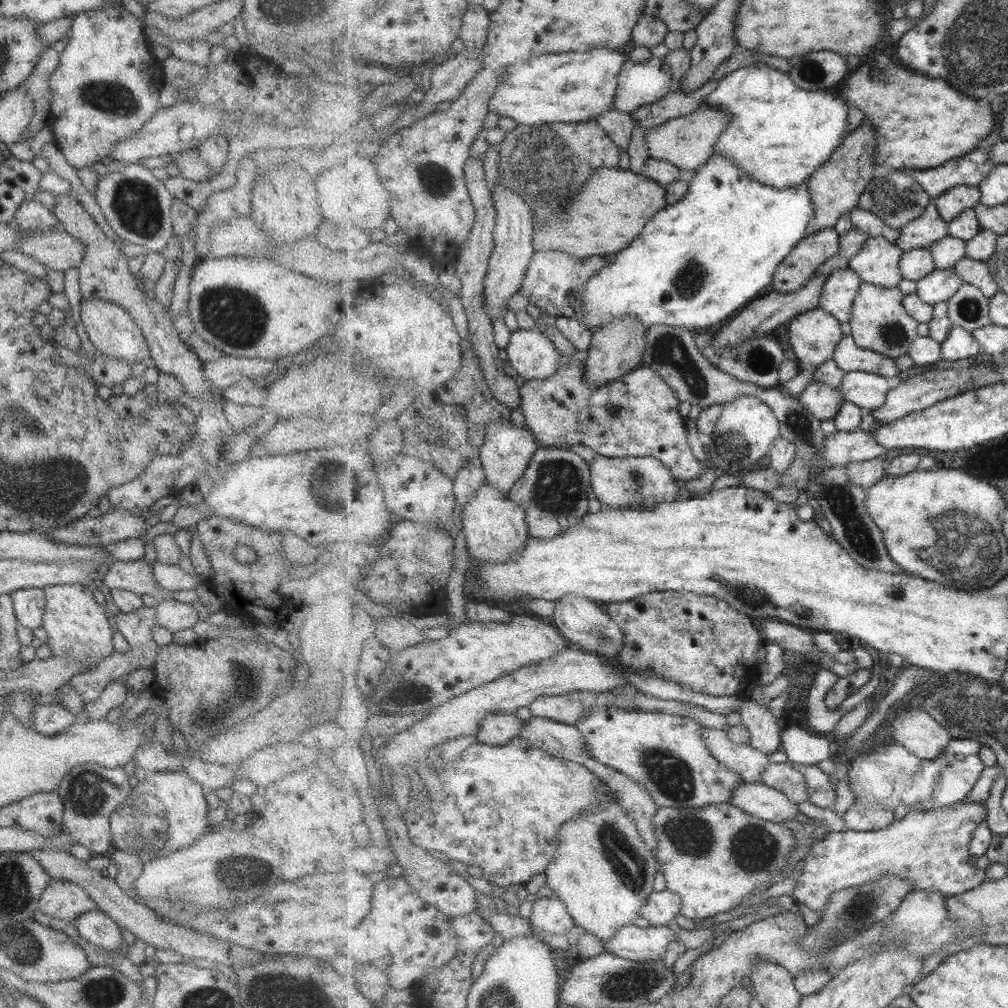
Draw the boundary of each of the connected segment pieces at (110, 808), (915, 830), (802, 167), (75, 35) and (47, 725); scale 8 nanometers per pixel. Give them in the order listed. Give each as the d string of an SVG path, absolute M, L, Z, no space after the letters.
M97 763L73 767L56 788L64 804L62 826L67 828L75 843L87 847L91 852L106 854L113 847L110 844L110 816L130 790L122 767L105 768Z
M988 801L901 812L893 825L878 831L829 830L820 841L815 841L804 858L804 867L792 890L793 900L819 912L835 892L874 883L883 875L912 880L914 890L939 891L950 897L981 886L987 880L987 870L969 860L969 842L977 826L987 820Z
M757 64L757 66L749 66L735 70L732 74L721 79L718 89L709 98L706 98L706 102L700 104L699 108L702 105L709 105L712 106L711 108L715 108L715 110L721 110L723 114L727 114L731 118L731 125L727 127L727 131L719 139L719 144L715 145L715 155L725 154L730 159L735 158L734 161L736 163L739 162L738 165L744 171L747 171L763 185L769 184L773 188L787 189L804 185L818 171L818 168L821 168L834 155L834 152L838 150L847 137L845 136L845 132L847 132L847 126L849 126L849 122L847 122L849 120L849 116L847 116L849 114L849 106L847 106L847 102L843 100L843 97L838 92L835 94L835 92L837 92L836 89L832 89L831 92L827 92L827 90L801 90L797 84L791 82L791 78L789 78L787 72L779 72L779 70L775 70L775 68L767 66L767 64Z
M115 8L86 10L85 12L79 12L72 18L73 23L70 26L70 35L67 37L66 47L59 55L58 62L54 67L53 73L48 78L48 88L50 93L49 98L49 110L47 116L47 124L50 127L51 132L54 135L54 143L61 149L67 164L74 169L83 168L84 166L90 166L93 162L106 161L108 154L114 148L114 144L118 140L122 140L126 136L135 135L151 117L153 117L159 110L159 93L163 86L163 75L161 73L160 62L151 54L151 49L146 42L146 36L144 29L140 24L140 20L134 15L131 15L128 11Z
M56 703L33 705L32 725L35 732L43 736L51 736L66 729L77 720L72 712Z

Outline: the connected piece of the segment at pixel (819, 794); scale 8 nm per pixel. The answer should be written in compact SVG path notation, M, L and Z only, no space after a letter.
M789 760L787 762L805 776L808 786L808 801L815 804L815 806L831 809L835 804L837 792L835 792L835 786L830 780L830 775L825 774L816 765L802 765Z

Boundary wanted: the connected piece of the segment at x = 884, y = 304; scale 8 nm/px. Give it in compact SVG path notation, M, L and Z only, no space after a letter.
M863 283L854 302L853 316L850 320L853 339L857 346L872 350L889 358L899 358L908 354L911 345L917 338L919 321L907 312L904 307L902 289L881 287L876 284Z

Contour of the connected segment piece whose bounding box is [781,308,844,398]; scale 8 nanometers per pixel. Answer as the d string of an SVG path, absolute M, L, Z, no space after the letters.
M822 308L804 312L802 315L797 315L791 321L791 328L789 329L790 344L794 354L798 357L799 374L793 380L789 380L781 384L781 386L785 392L799 398L814 380L817 369L823 363L834 358L836 348L839 346L841 340L843 340L844 335L841 332L842 322L839 322L835 316Z

